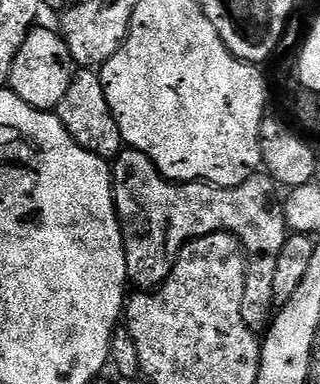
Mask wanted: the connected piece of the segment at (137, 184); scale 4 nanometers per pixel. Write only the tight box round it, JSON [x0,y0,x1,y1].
[111,147,289,335]

